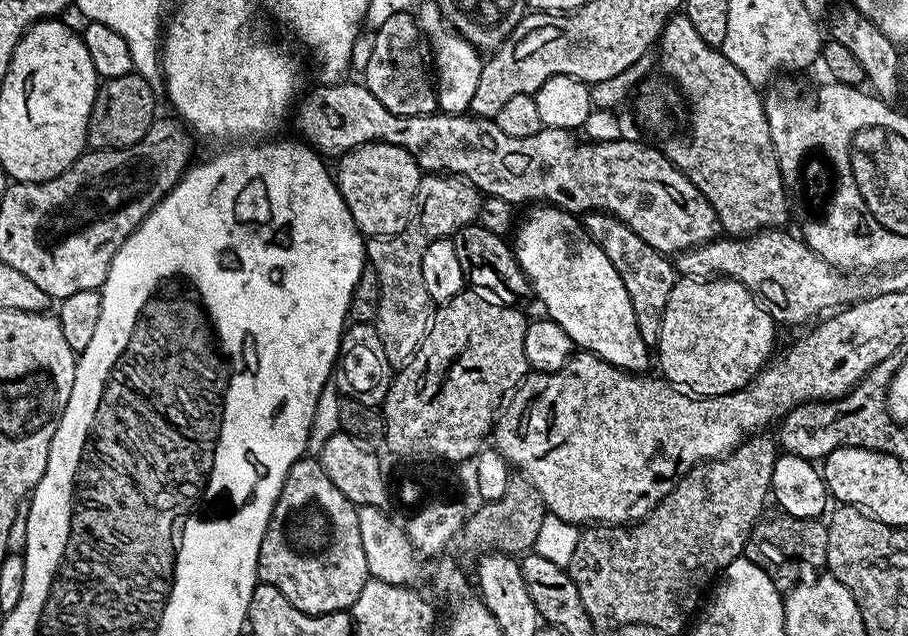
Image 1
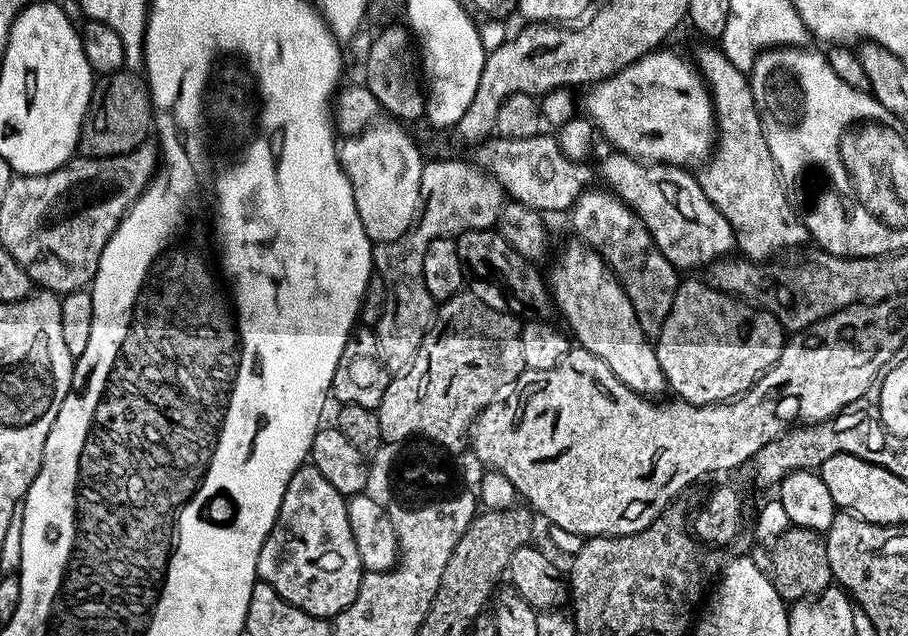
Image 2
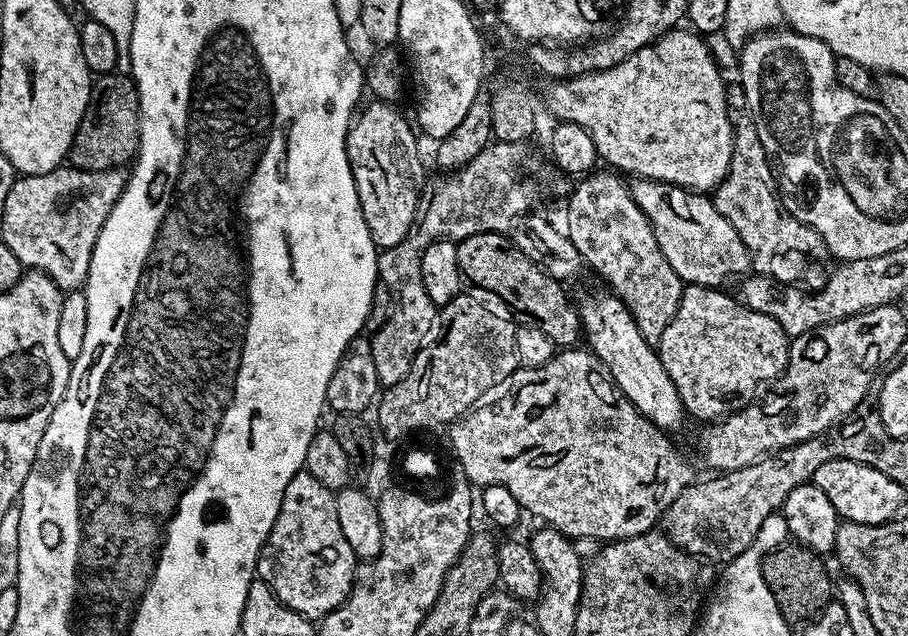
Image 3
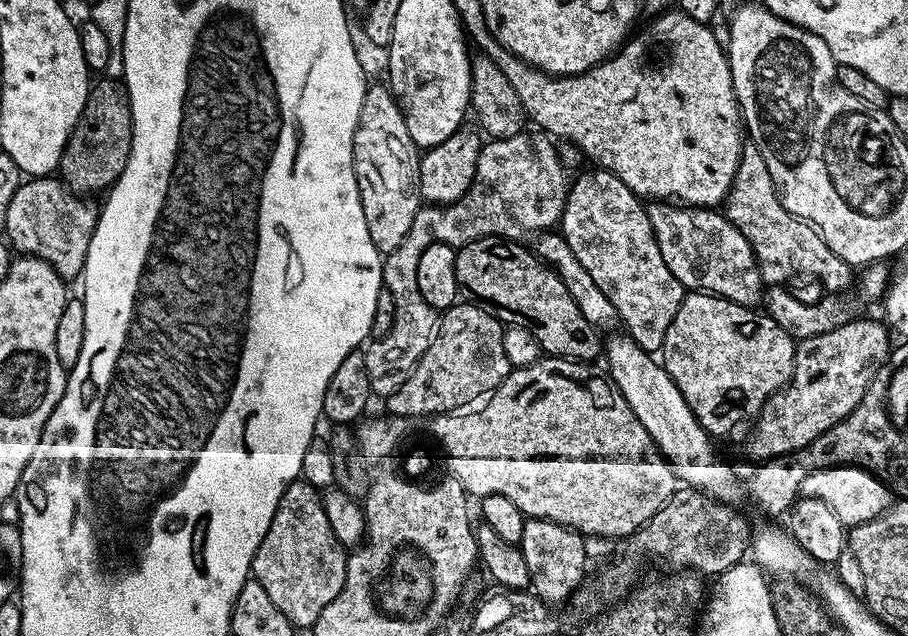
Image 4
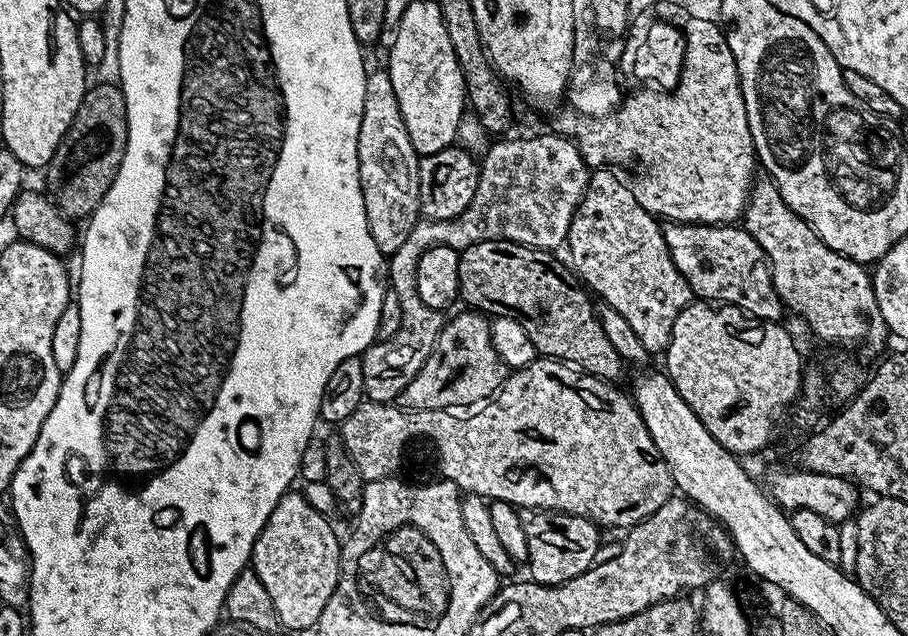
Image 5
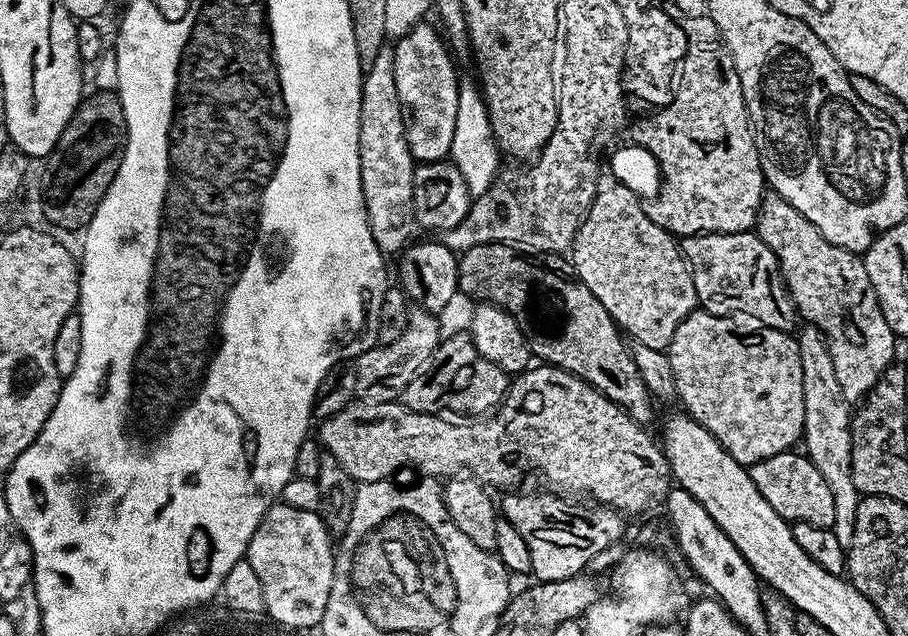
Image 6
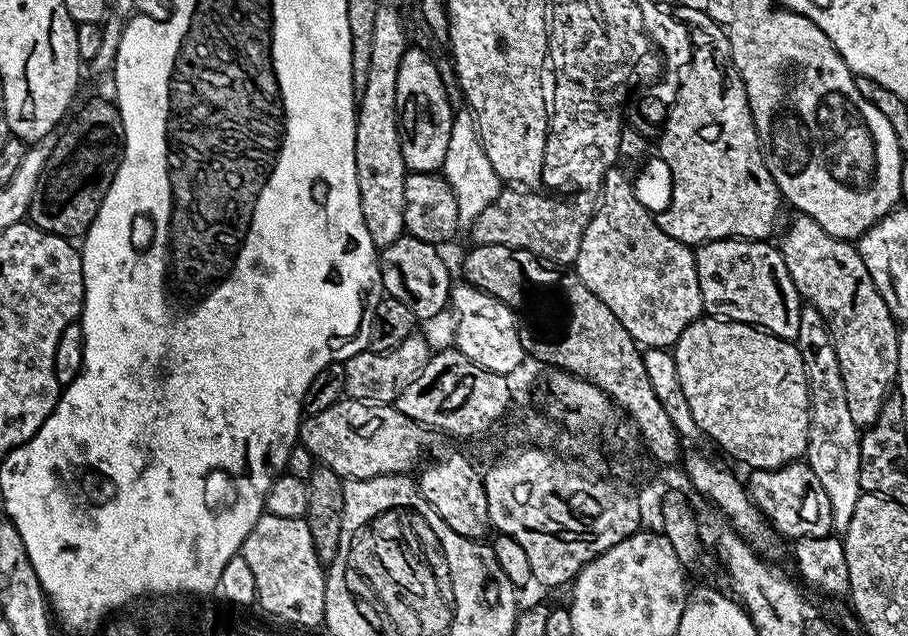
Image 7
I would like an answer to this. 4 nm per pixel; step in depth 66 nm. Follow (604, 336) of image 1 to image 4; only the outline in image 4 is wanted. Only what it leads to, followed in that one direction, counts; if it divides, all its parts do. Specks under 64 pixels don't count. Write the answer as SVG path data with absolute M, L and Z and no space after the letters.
M627 334L609 335L606 340L606 356L607 352L607 371L612 383L618 386L630 410L634 410L634 418L646 426L646 434L650 434L656 449L672 465L677 481L690 488L699 488L713 499L734 500L740 484L731 466L723 464L716 457L716 448L712 445L715 443L700 425L698 418L694 418L686 398L682 398L678 386L674 386L663 363L653 353L642 350L642 346L635 344Z

